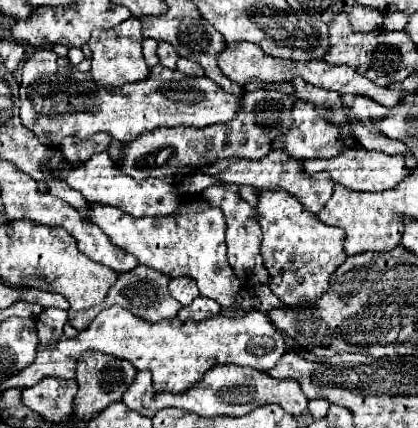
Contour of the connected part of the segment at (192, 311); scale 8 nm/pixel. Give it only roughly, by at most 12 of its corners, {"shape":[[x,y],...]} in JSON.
{"shape":[[197,297],[179,311],[179,319],[199,321],[219,315],[213,299]]}

